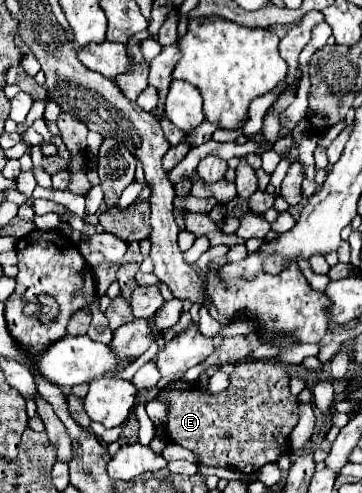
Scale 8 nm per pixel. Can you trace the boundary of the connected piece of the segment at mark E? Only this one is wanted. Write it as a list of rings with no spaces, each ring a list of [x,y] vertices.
[[[241,360],[241,362],[237,362],[237,364],[235,364],[235,370],[233,370],[233,374],[231,374],[231,384],[229,384],[229,388],[223,390],[223,392],[219,392],[219,394],[213,394],[213,396],[211,396],[211,394],[205,394],[205,392],[199,390],[199,388],[197,388],[197,390],[163,390],[163,392],[159,392],[157,398],[169,406],[165,430],[167,430],[171,442],[181,444],[183,448],[191,450],[191,452],[199,458],[199,464],[205,464],[205,466],[233,466],[233,468],[239,468],[239,470],[241,470],[243,474],[247,474],[247,476],[259,472],[267,462],[277,462],[277,460],[279,460],[279,456],[285,452],[285,448],[289,448],[289,432],[295,428],[297,418],[299,418],[299,416],[297,416],[297,398],[291,396],[291,392],[289,392],[289,366],[285,366],[285,364],[275,364],[275,362],[271,362],[271,360],[257,360],[257,362],[253,362],[253,360]]]

